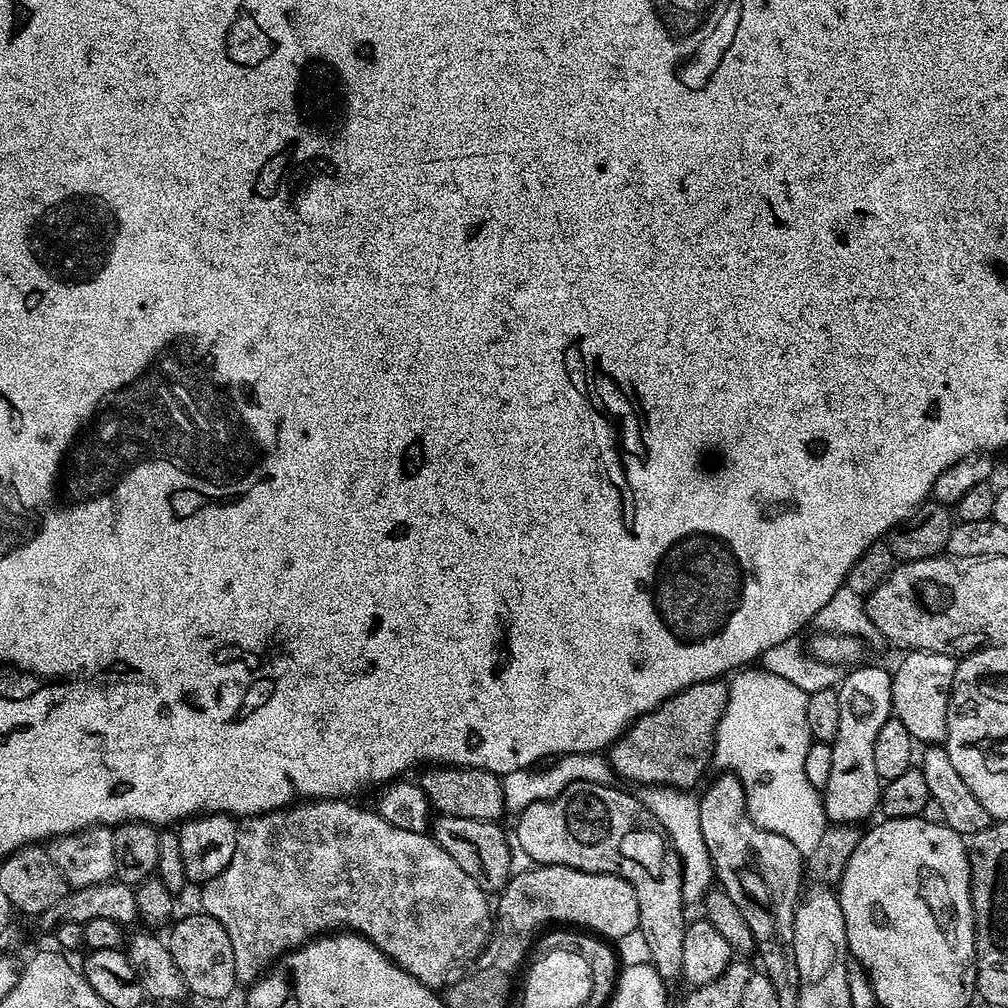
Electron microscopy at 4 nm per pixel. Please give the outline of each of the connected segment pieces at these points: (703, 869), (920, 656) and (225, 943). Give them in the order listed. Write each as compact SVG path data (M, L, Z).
M643 785L636 792L637 799L650 810L679 855L683 870L683 898L690 906L703 901L705 892L711 889L715 879L712 859L702 839L700 801L692 795L689 791L664 785Z
M909 651L892 672L892 711L895 719L910 730L913 741L936 746L948 739L948 699L956 673L957 657L933 652Z
M196 910L193 916L184 916L180 921L178 920L171 925L172 933L166 936L166 943L174 966L178 966L182 974L185 989L191 995L193 992L204 1000L226 999L235 988L238 988L230 934L226 934L222 922L218 922L213 916L207 916L203 910Z

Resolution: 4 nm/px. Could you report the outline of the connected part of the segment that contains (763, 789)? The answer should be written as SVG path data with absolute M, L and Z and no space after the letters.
M752 670L737 671L728 684L728 701L716 727L716 741L712 744L712 764L740 779L750 819L762 826L762 830L782 834L782 838L798 846L801 856L806 858L817 848L822 834L830 827L821 789L810 786L806 779L806 750L810 750L814 743L810 722L806 722L809 695L776 673L748 671Z

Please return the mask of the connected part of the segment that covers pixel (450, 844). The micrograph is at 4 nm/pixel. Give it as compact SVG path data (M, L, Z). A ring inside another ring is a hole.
M441 815L434 824L435 840L444 847L446 854L450 854L450 858L454 858L454 862L458 862L458 866L462 866L462 870L466 870L466 874L470 874L470 878L474 878L474 882L478 882L480 889L489 894L499 893L514 872L513 845L510 843L509 833L507 836L499 828L500 826L494 820L475 820L445 815Z

